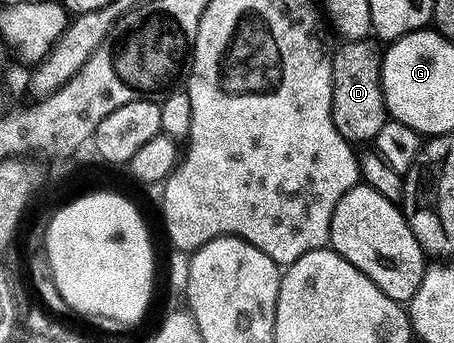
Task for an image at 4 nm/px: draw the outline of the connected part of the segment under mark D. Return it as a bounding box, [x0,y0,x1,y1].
[332,40,389,146]

